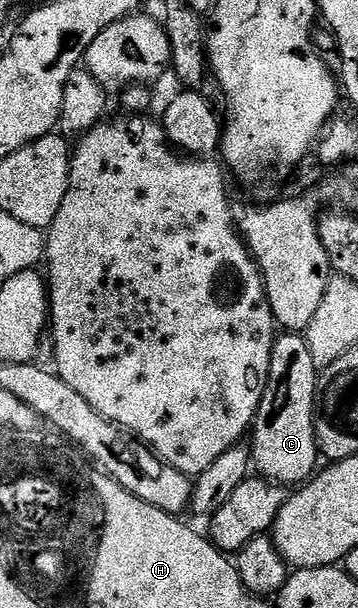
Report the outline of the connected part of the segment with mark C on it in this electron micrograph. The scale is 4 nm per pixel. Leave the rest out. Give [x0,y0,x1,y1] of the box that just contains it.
[250,334,318,486]

